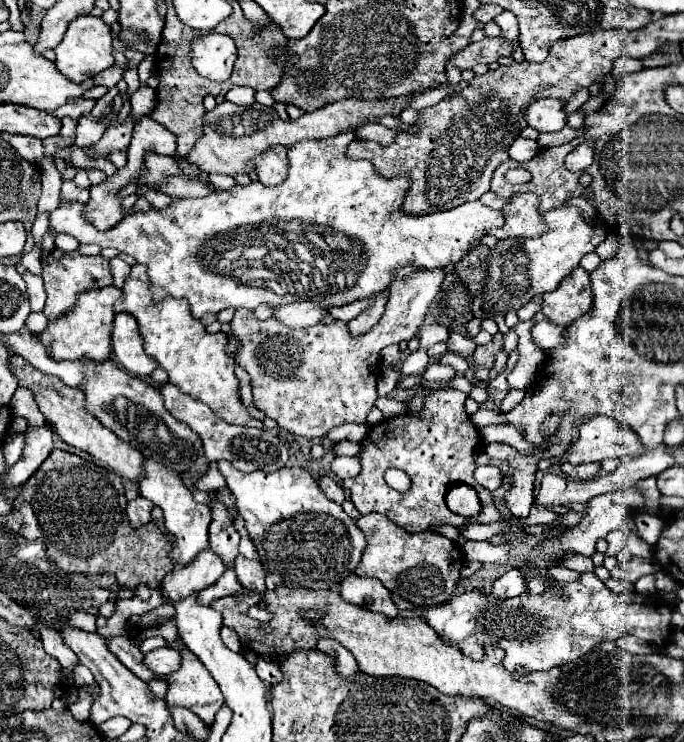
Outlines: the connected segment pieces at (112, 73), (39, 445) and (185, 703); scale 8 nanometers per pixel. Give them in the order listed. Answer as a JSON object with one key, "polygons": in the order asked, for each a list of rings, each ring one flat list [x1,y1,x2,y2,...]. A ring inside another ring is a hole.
{"polygons":[[[111,66,109,70,97,74,97,78,93,78,95,86,105,86,105,88,113,88,119,80,123,78,123,68,117,68,117,66]],[[49,424,45,426,29,426,25,432,25,448,21,460,11,466,5,474,5,488,21,486,25,480,29,480,35,470,47,460,47,456,53,450,53,428]],[[181,648,181,666,171,676,165,676,167,682,167,704,177,704,195,712,205,724,213,724,217,710,223,706,223,696,213,682,213,676,189,654,189,650]]]}

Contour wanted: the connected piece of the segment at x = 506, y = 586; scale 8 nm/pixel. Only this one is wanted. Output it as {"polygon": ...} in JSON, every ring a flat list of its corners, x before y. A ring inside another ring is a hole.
{"polygon":[[517,568,505,572,493,584,493,594,497,598,513,598,513,596,519,596,525,590,527,590,525,588,525,580,523,580,523,576,521,576,521,572]]}

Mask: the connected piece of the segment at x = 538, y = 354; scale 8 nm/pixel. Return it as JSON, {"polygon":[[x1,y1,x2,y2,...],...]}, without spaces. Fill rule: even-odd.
{"polygon":[[519,322,515,326,517,334,519,334,519,360,515,364,515,368,507,374,507,382,511,390,525,390,529,386,529,382,539,374,541,364,545,362,545,352,539,346,533,346,533,342,529,340,529,328,535,322]]}

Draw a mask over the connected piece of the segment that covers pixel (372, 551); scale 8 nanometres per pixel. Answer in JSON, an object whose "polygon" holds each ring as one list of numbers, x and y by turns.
{"polygon":[[367,514,367,516,361,516,359,520,355,520,357,528,365,534,365,554,361,556,361,562,355,570,357,576,373,576,377,580,381,580,381,584,385,588,389,588,395,596,401,596,417,606,439,606,443,602,447,602,453,594,455,594,455,588,457,588,457,582,459,582,459,570,463,566,463,552,461,548,441,536,441,534,433,534,433,532,407,532,407,530,401,530,397,526,393,526,393,522,389,522,389,518,385,518,383,514]]}

